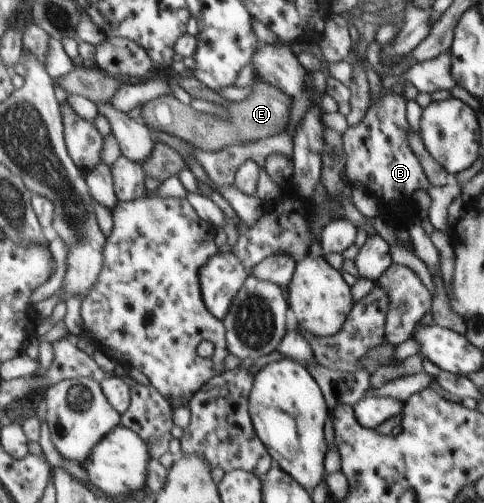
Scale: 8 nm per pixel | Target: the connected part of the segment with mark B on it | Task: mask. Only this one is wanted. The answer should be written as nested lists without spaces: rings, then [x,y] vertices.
[[[394,93],[380,97],[377,103],[372,103],[368,108],[361,123],[355,126],[349,126],[347,131],[342,135],[342,143],[346,155],[345,176],[347,181],[350,182],[351,188],[354,189],[353,184],[361,183],[367,189],[366,191],[368,193],[381,197],[383,201],[391,205],[404,201],[413,202],[411,198],[415,191],[423,189],[423,191],[427,192],[427,189],[430,187],[430,183],[423,169],[421,169],[420,160],[411,151],[411,147],[407,147],[409,143],[405,141],[407,139],[407,133],[411,130],[406,117],[406,102],[401,94]]]

